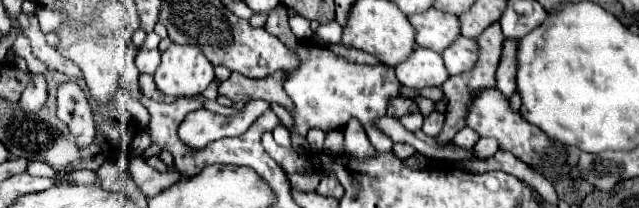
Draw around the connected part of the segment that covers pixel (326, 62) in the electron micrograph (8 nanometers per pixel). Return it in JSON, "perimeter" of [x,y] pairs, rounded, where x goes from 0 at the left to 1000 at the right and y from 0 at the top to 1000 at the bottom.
{"perimeter":[[[466,202],[460,231],[451,231],[466,269],[466,327],[448,337],[444,433],[460,490],[457,519],[457,644],[479,654],[482,625],[501,615],[507,635],[513,625],[532,625],[538,615],[551,567],[557,567],[573,644],[576,673],[588,721],[610,721],[610,692],[588,692],[588,673],[610,673],[588,615],[588,577],[604,558],[607,500],[617,471],[626,471],[626,394],[617,365],[617,327],[601,308],[554,308],[529,260],[523,260],[516,231],[491,202]]]}

